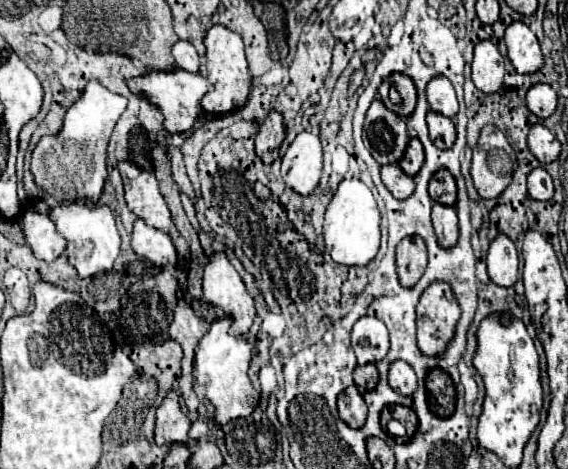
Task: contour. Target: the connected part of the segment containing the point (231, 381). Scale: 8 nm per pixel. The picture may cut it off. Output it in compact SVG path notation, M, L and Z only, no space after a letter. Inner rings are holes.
M212 322L210 330L204 334L196 348L194 356L194 378L206 390L206 398L216 408L216 424L224 426L230 420L246 418L254 412L260 402L260 392L254 388L252 378L248 376L250 362L258 356L256 346L246 336L232 336L224 330L224 322Z

